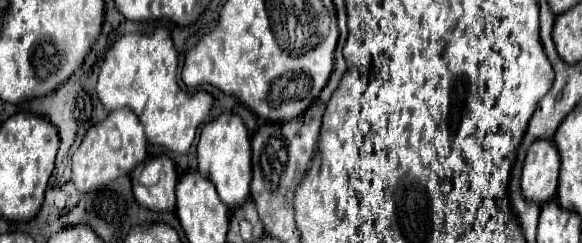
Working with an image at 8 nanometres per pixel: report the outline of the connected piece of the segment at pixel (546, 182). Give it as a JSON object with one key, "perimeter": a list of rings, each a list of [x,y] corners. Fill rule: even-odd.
{"perimeter":[[[535,139],[535,143],[527,151],[523,165],[523,195],[537,205],[545,203],[547,199],[553,199],[557,191],[559,167],[561,155],[555,143],[551,139]]]}

